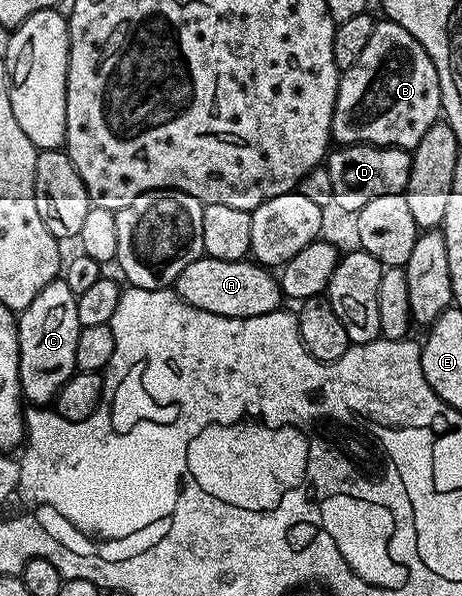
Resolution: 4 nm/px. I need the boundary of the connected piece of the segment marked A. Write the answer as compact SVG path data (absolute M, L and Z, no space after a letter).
M200 258L189 262L189 266L181 270L173 285L173 291L185 302L189 302L189 306L209 310L209 314L260 316L280 311L282 304L279 303L284 303L285 300L283 293L279 291L278 279L267 272L270 271L266 267L256 266L250 259L225 262Z

